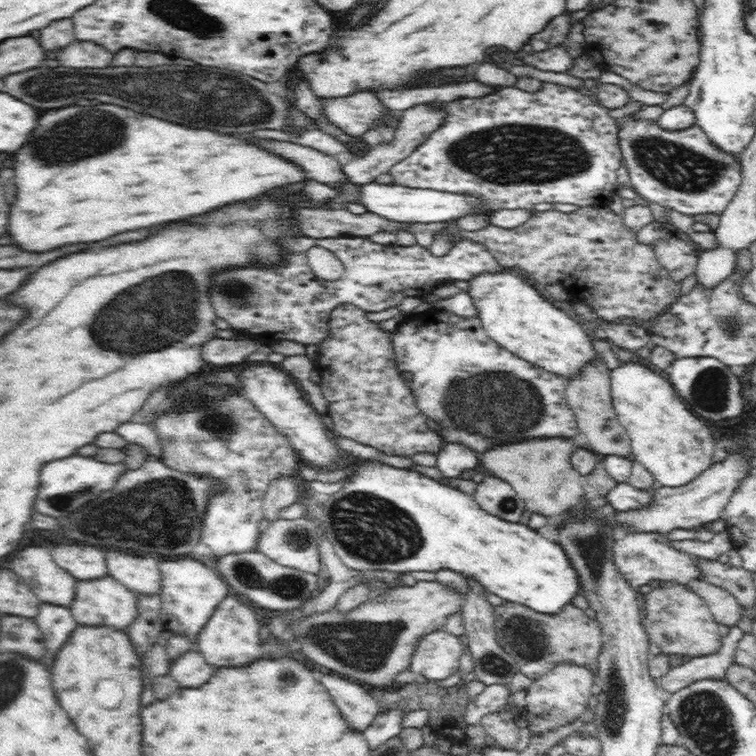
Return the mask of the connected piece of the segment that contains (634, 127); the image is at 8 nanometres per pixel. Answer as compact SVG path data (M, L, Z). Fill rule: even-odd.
M624 116L618 120L617 143L633 190L649 202L655 202L664 208L672 208L680 214L688 214L688 216L708 212L722 214L722 211L726 210L730 201L735 197L743 179L740 160L716 148L697 124L692 124L684 130L666 130L657 123L657 119Z

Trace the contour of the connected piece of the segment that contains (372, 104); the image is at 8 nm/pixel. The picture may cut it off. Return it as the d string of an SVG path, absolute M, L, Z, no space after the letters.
M357 92L344 98L322 99L322 116L347 136L362 136L367 130L386 125L397 128L400 113L390 110L372 92Z

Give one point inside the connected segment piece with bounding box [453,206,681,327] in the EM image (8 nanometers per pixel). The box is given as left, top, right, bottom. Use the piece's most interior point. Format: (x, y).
(592, 249)

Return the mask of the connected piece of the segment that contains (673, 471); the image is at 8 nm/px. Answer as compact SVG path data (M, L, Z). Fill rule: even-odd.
M620 362L617 368L610 370L610 387L614 411L621 426L626 430L631 443L631 452L634 460L641 462L646 470L662 484L662 486L688 485L698 474L704 472L712 465L712 454L714 454L714 438L710 434L710 428L704 424L704 420L698 418L692 411L684 406L683 400L676 393L667 378L652 372L640 363Z

